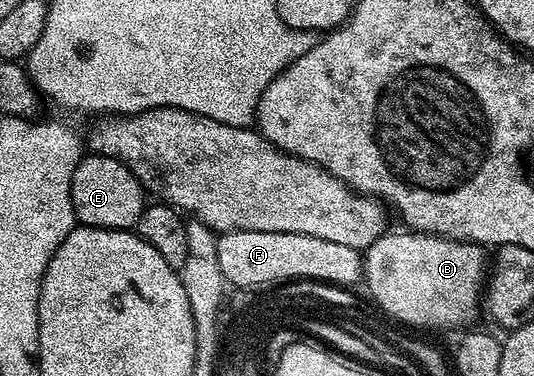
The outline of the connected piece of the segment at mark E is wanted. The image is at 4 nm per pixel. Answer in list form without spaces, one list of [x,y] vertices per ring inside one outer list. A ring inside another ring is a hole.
[[[94,152],[80,158],[73,172],[71,195],[76,223],[106,230],[134,231],[145,205],[144,188],[135,179],[133,172],[129,172],[129,168],[121,164],[121,160]]]

